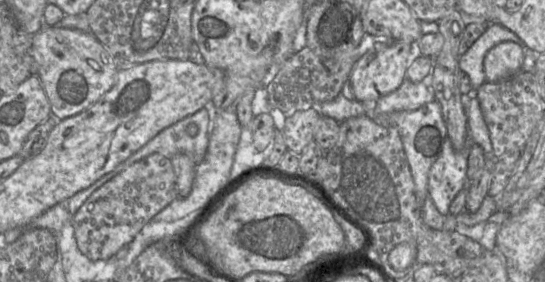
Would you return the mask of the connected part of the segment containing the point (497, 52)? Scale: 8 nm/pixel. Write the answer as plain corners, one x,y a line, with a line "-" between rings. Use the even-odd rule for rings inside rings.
501,42
490,49
483,61
487,82
508,78
521,70
522,48
513,42

